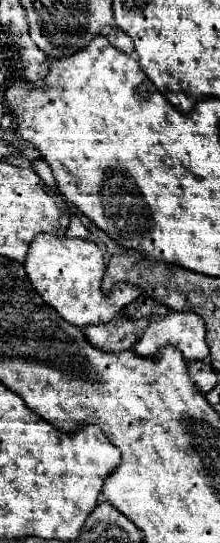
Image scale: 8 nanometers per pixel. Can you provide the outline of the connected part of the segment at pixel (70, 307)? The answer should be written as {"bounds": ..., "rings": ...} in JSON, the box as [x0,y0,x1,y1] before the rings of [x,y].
{"bounds":[24,234,142,326],"rings":[[[38,234],[34,242],[30,242],[30,250],[24,262],[26,274],[38,294],[44,298],[46,304],[56,308],[56,312],[74,326],[88,326],[110,320],[118,310],[128,306],[128,302],[136,300],[142,292],[140,286],[118,282],[110,294],[101,290],[101,281],[106,268],[102,250],[88,240],[82,238],[68,238],[68,236],[50,236]]]}

